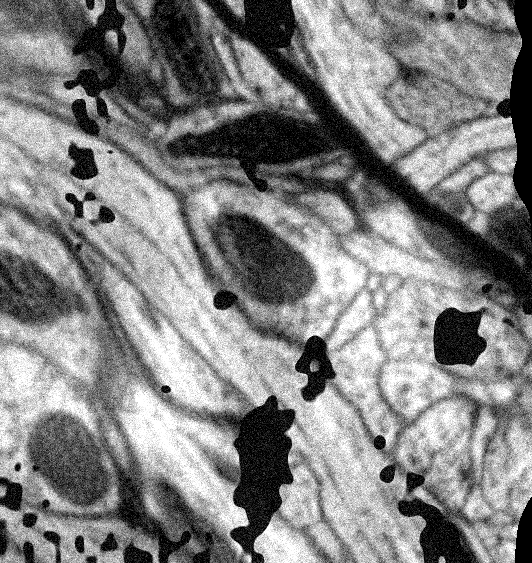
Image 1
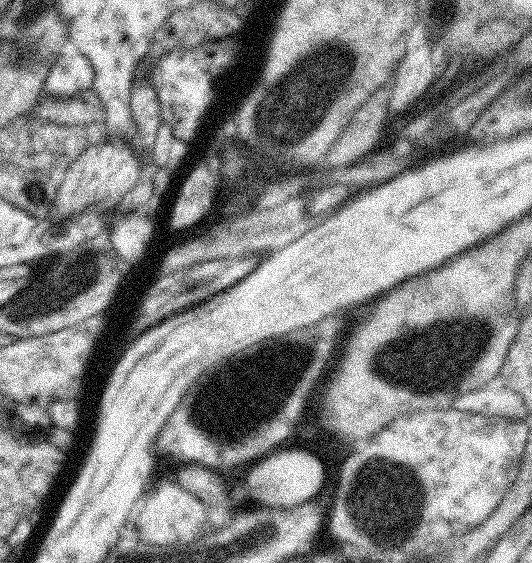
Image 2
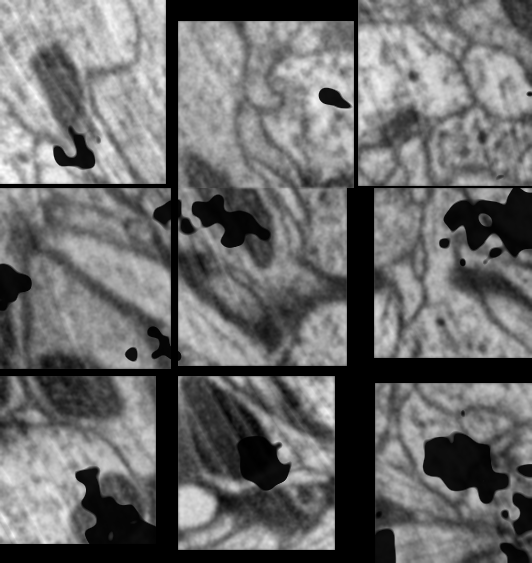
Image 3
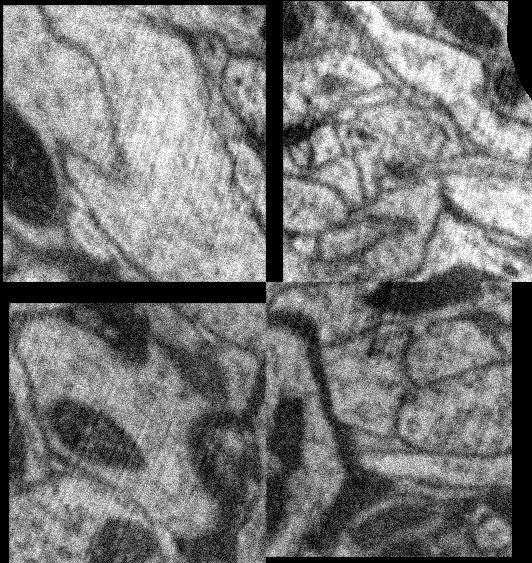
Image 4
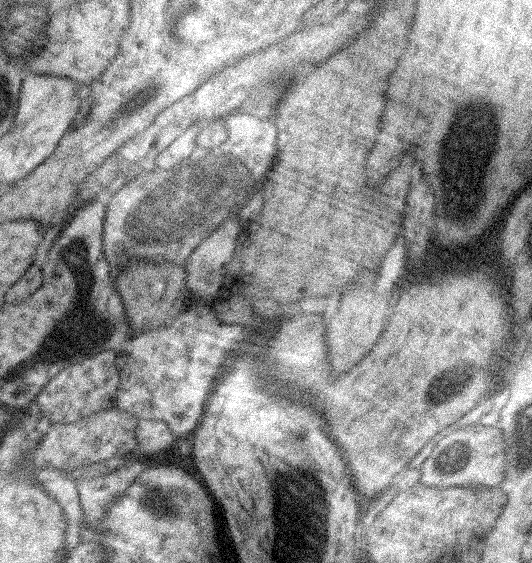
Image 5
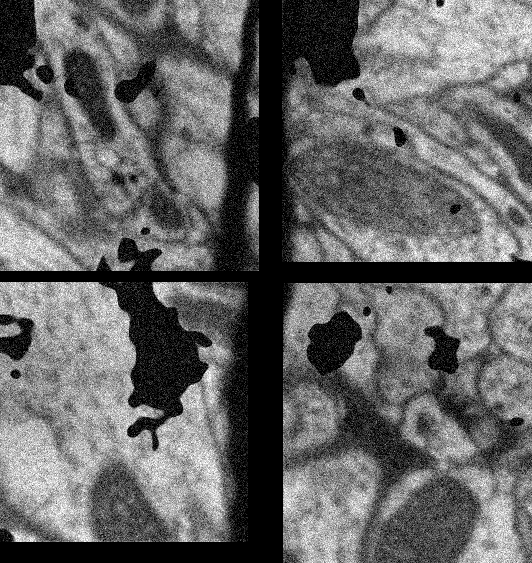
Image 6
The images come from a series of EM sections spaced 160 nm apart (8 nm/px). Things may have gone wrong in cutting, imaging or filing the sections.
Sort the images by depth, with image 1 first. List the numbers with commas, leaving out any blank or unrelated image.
1, 2, 3, 4, 5, 6

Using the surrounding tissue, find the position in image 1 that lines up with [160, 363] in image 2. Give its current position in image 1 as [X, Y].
[266, 366]

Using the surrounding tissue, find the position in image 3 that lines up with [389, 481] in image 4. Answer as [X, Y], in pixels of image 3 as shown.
[450, 537]

